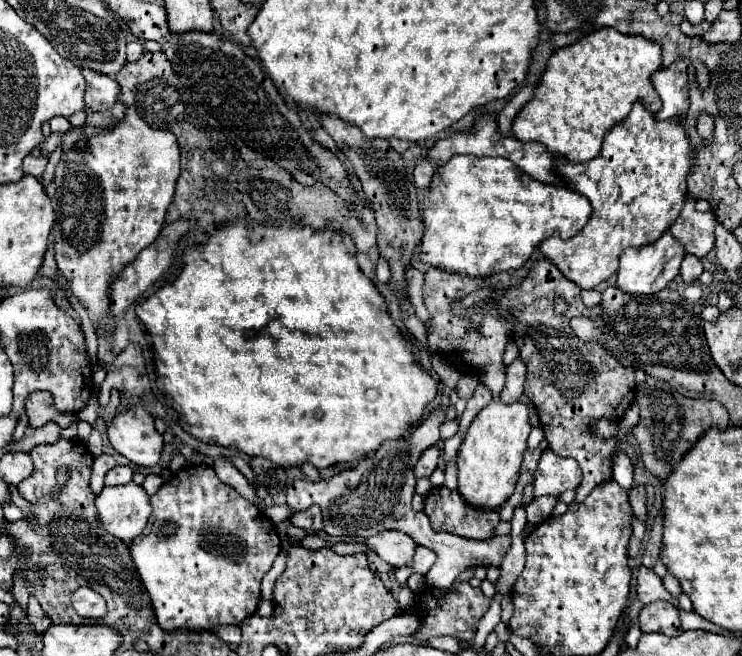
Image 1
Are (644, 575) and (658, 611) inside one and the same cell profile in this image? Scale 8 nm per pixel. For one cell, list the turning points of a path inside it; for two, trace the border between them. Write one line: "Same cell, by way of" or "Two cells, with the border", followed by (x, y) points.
Two cells, with the border (644, 605), (655, 601), (668, 601), (670, 602), (670, 604), (673, 604), (679, 611)

